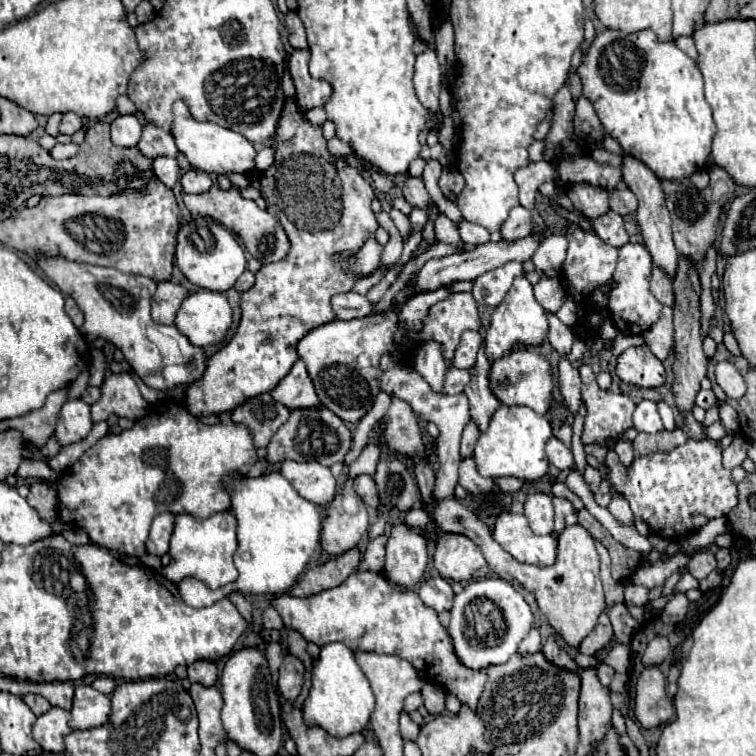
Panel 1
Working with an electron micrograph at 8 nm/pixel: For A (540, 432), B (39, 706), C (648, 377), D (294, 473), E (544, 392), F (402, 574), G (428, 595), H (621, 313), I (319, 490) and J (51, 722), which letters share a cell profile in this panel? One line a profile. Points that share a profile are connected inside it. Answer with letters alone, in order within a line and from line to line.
A
B
C
D I
E
F
G
H
J

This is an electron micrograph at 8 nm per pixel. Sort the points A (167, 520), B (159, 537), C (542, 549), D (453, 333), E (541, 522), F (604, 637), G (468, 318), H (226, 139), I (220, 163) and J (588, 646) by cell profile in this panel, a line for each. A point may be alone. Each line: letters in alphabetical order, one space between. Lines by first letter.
A B
C
D G
E
F J
H I

